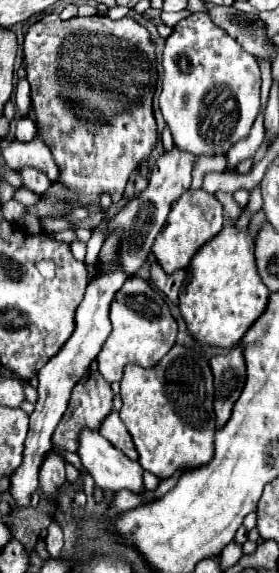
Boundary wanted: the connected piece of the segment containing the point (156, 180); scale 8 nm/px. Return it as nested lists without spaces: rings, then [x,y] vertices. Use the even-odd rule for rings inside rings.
[[[175,147],[171,151],[165,151],[157,159],[153,171],[149,173],[149,187],[145,191],[137,193],[131,201],[127,201],[127,205],[113,219],[109,219],[107,235],[117,227],[125,229],[125,237],[121,243],[121,263],[125,267],[125,273],[133,275],[145,263],[147,255],[151,253],[157,233],[161,231],[161,227],[167,221],[173,201],[177,201],[191,185],[191,171],[193,171],[195,159],[197,157],[193,153],[183,153],[181,149],[175,149]]]

